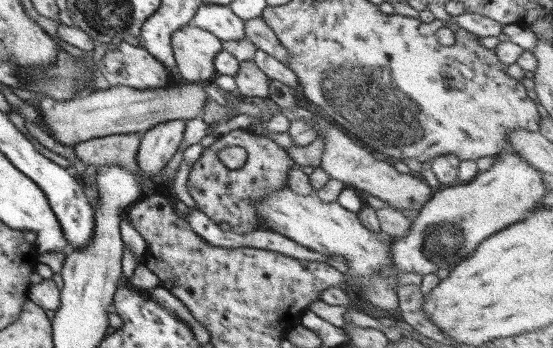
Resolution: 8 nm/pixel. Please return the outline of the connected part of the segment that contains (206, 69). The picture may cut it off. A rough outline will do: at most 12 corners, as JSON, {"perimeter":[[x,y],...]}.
{"perimeter":[[187,24],[171,36],[177,71],[207,84],[222,41]]}

